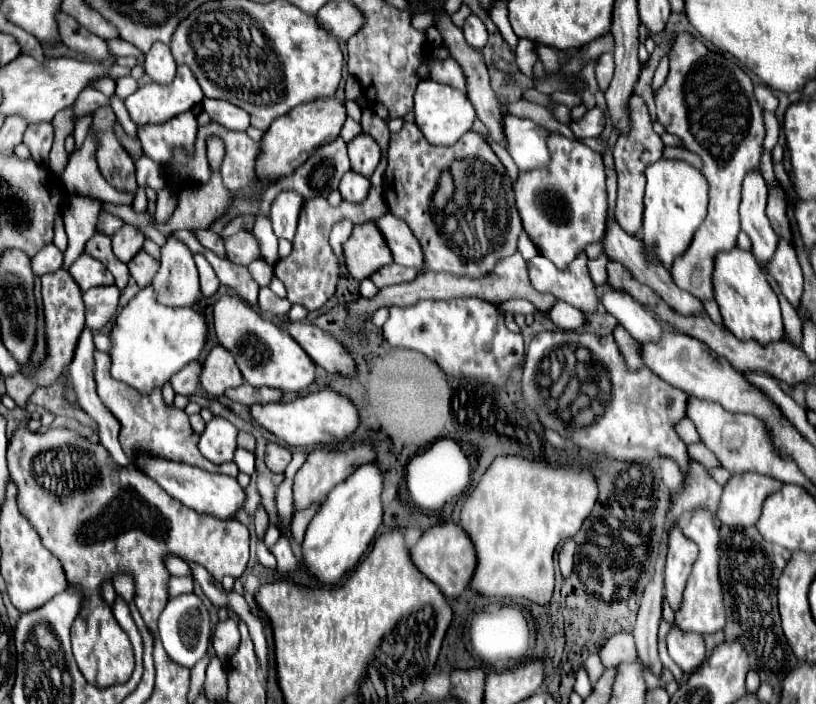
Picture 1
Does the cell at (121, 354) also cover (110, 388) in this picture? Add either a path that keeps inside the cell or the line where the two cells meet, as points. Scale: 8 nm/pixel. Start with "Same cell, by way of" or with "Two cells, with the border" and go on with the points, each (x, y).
Two cells, with the border (109, 353), (109, 358), (112, 360), (110, 373), (114, 379), (127, 383), (130, 387), (141, 391), (141, 394), (148, 394), (155, 389), (161, 389)

